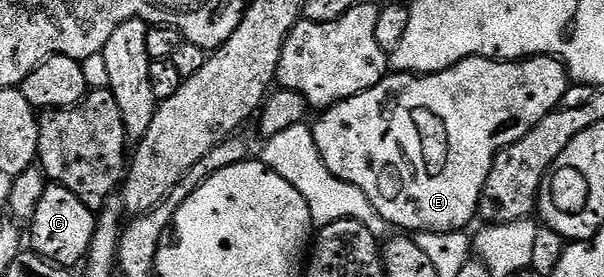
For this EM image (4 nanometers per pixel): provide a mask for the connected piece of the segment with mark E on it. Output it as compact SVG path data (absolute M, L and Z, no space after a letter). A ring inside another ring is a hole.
M468 57L459 64L438 73L399 73L390 72L375 87L355 95L351 99L341 101L330 109L324 110L317 122L312 122L313 138L317 144L319 155L323 159L325 169L331 171L333 177L346 181L349 185L359 187L363 195L379 211L379 215L389 226L399 228L401 231L419 233L457 233L464 230L478 216L481 207L483 187L487 183L487 175L491 175L491 167L502 149L511 143L523 139L527 131L531 131L548 113L554 112L560 106L563 95L570 87L569 73L565 64L556 57L526 57L524 61L496 61L490 57Z

